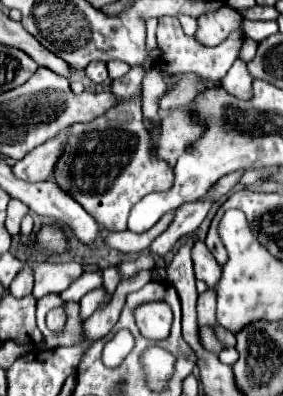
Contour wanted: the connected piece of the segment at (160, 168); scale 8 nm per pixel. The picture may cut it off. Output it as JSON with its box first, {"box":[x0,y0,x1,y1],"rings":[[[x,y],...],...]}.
{"box":[54,67,174,231],"rings":[[[130,67],[130,71],[112,81],[112,93],[122,97],[124,103],[112,107],[104,115],[88,123],[76,123],[70,127],[72,135],[58,161],[54,179],[68,191],[78,203],[92,215],[106,231],[124,231],[130,209],[152,191],[166,191],[172,187],[174,173],[164,161],[150,159],[152,141],[144,129],[140,111],[142,91],[142,67]]]}

